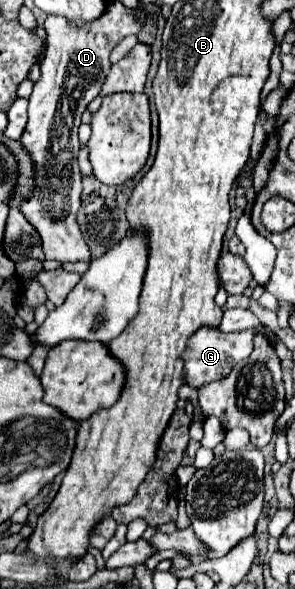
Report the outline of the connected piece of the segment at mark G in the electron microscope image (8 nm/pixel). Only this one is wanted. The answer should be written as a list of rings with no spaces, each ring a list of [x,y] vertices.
[[[200,328],[190,338],[190,342],[188,342],[190,348],[184,354],[188,386],[200,388],[206,382],[224,378],[236,362],[240,362],[242,358],[246,358],[252,352],[252,338],[254,338],[252,330],[242,330],[242,332],[236,332],[236,334],[222,334],[218,328]]]

